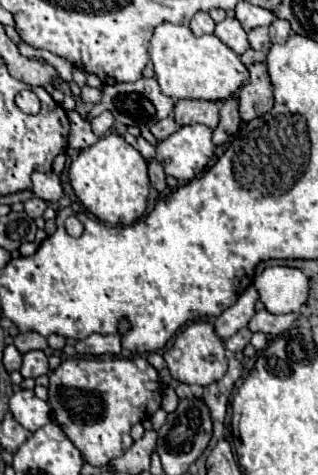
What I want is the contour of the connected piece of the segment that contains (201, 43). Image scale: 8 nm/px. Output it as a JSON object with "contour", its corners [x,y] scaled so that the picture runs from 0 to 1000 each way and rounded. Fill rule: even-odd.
{"contour":[[[522,46],[491,55],[472,88],[472,122],[509,198],[547,211],[717,211],[780,168],[780,147],[755,131],[755,118],[698,93],[692,80],[673,72],[623,80],[591,55],[566,51]]]}

